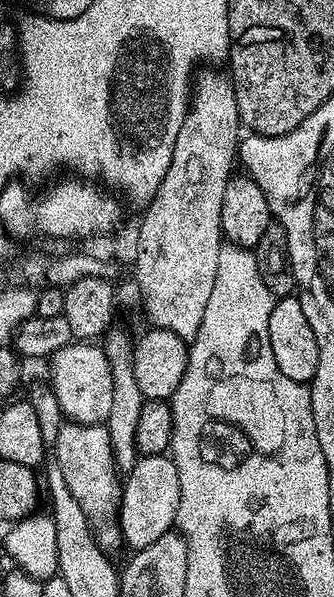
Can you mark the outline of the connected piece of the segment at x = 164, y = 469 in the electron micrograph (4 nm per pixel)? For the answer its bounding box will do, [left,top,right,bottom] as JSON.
[119,454,180,551]

